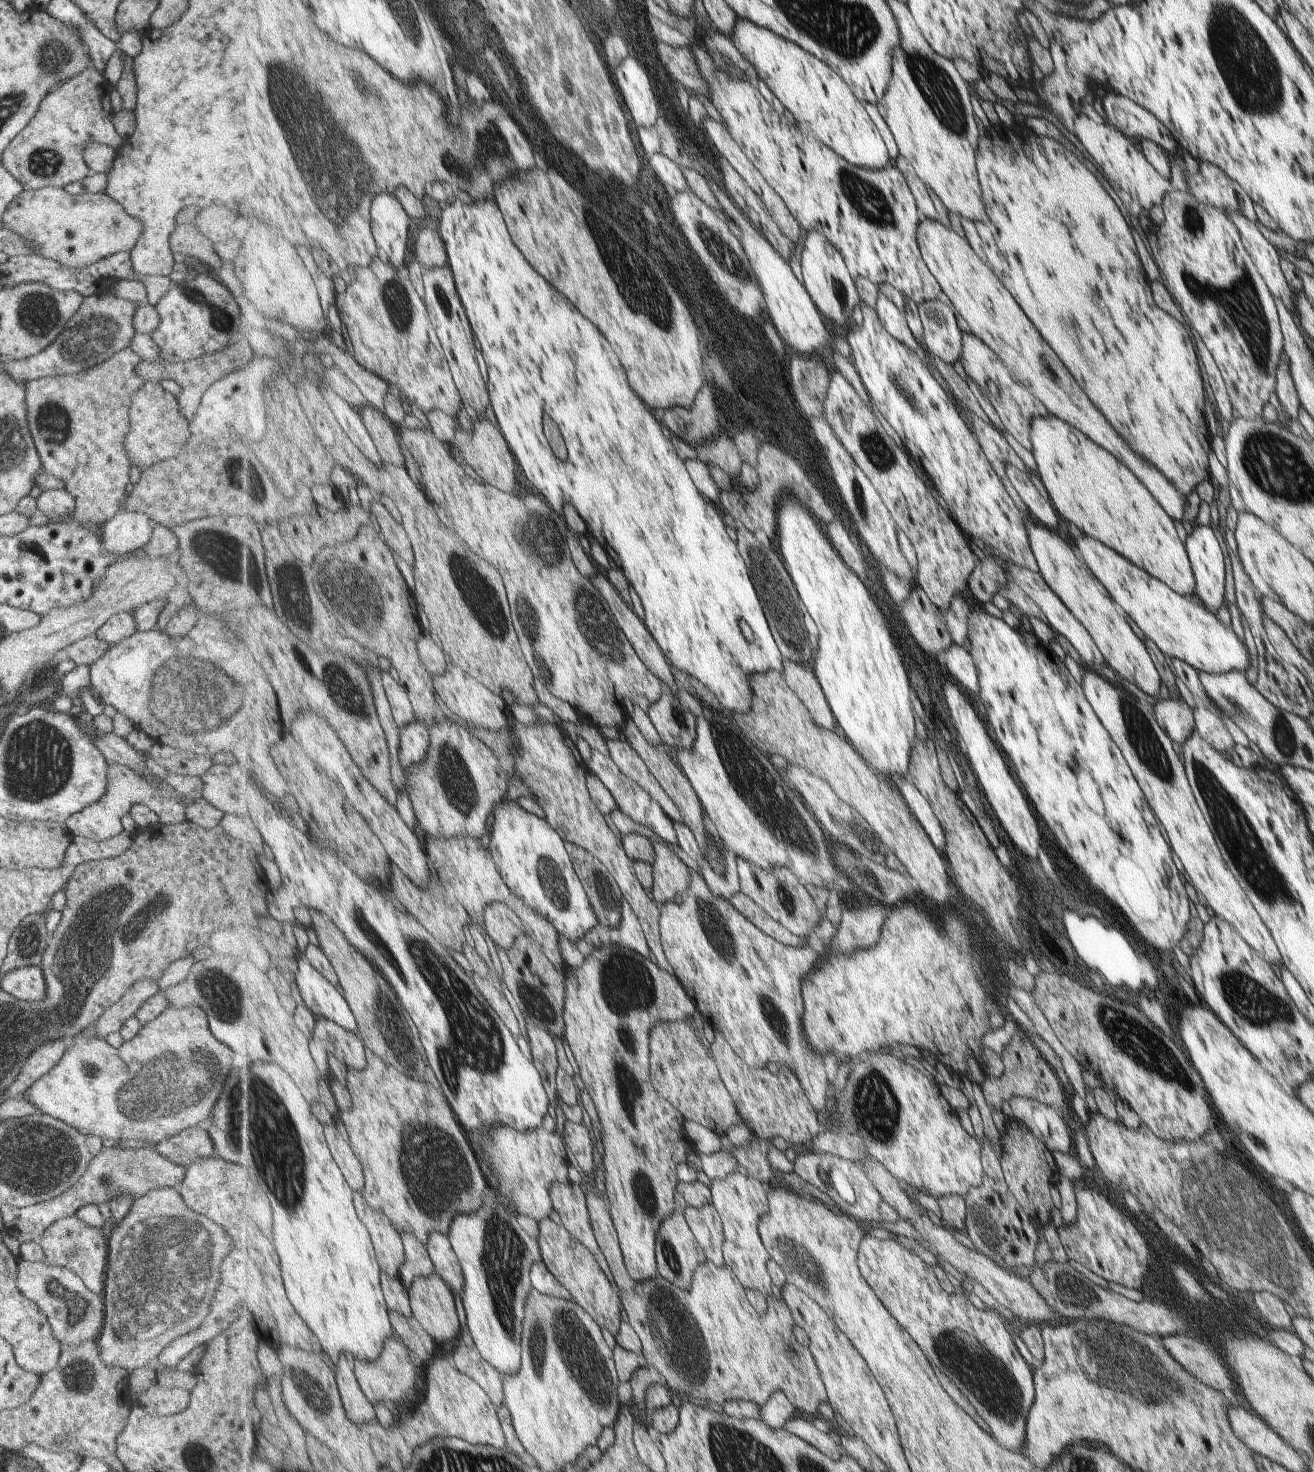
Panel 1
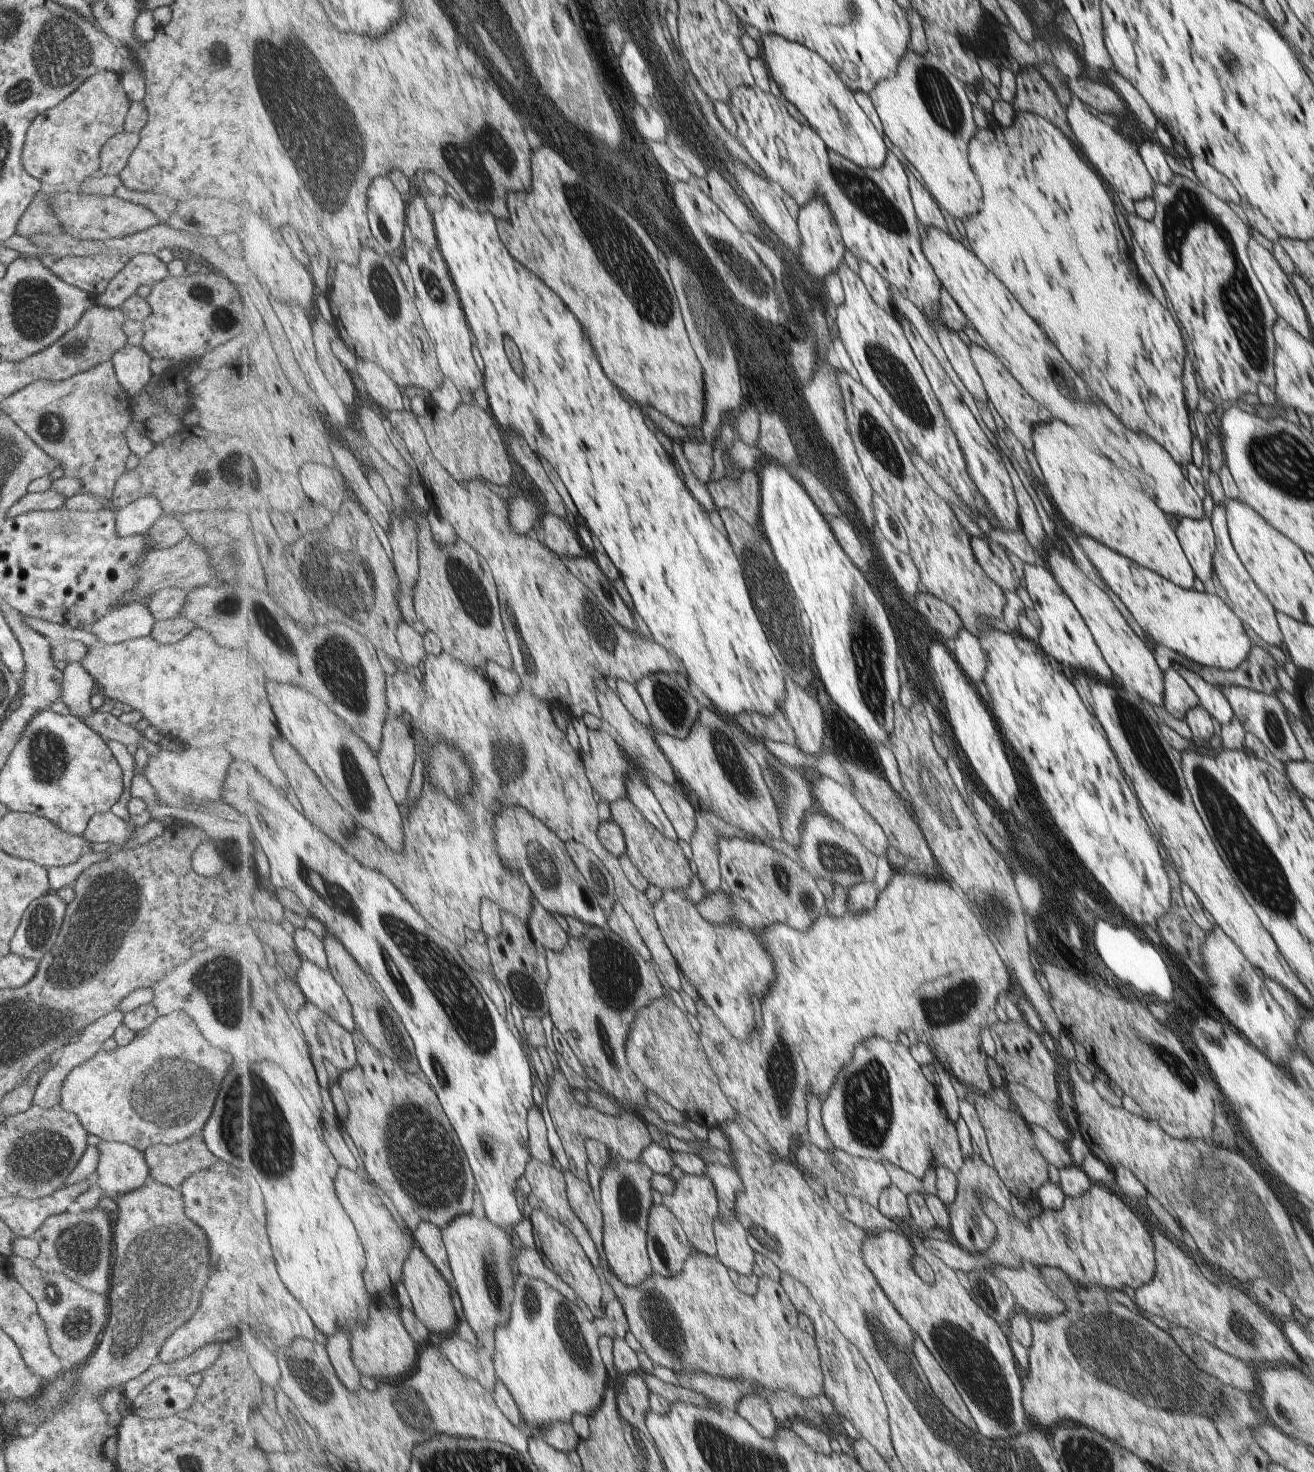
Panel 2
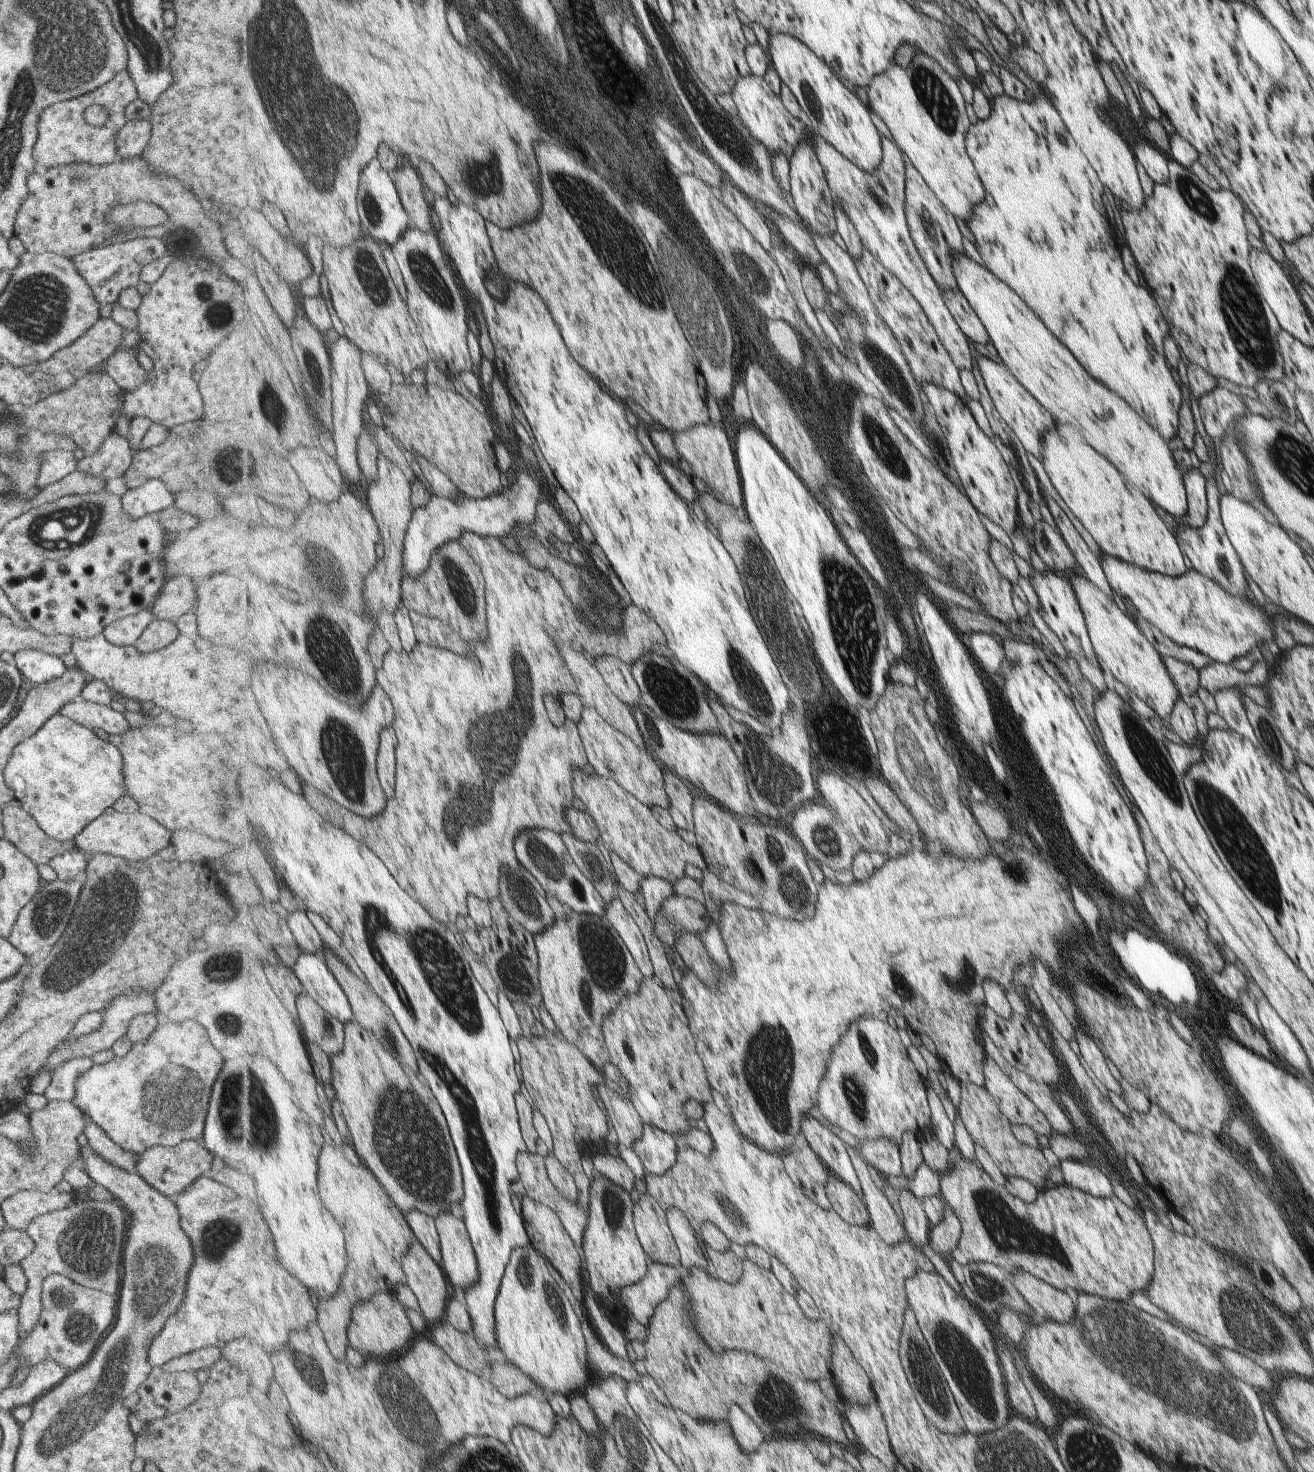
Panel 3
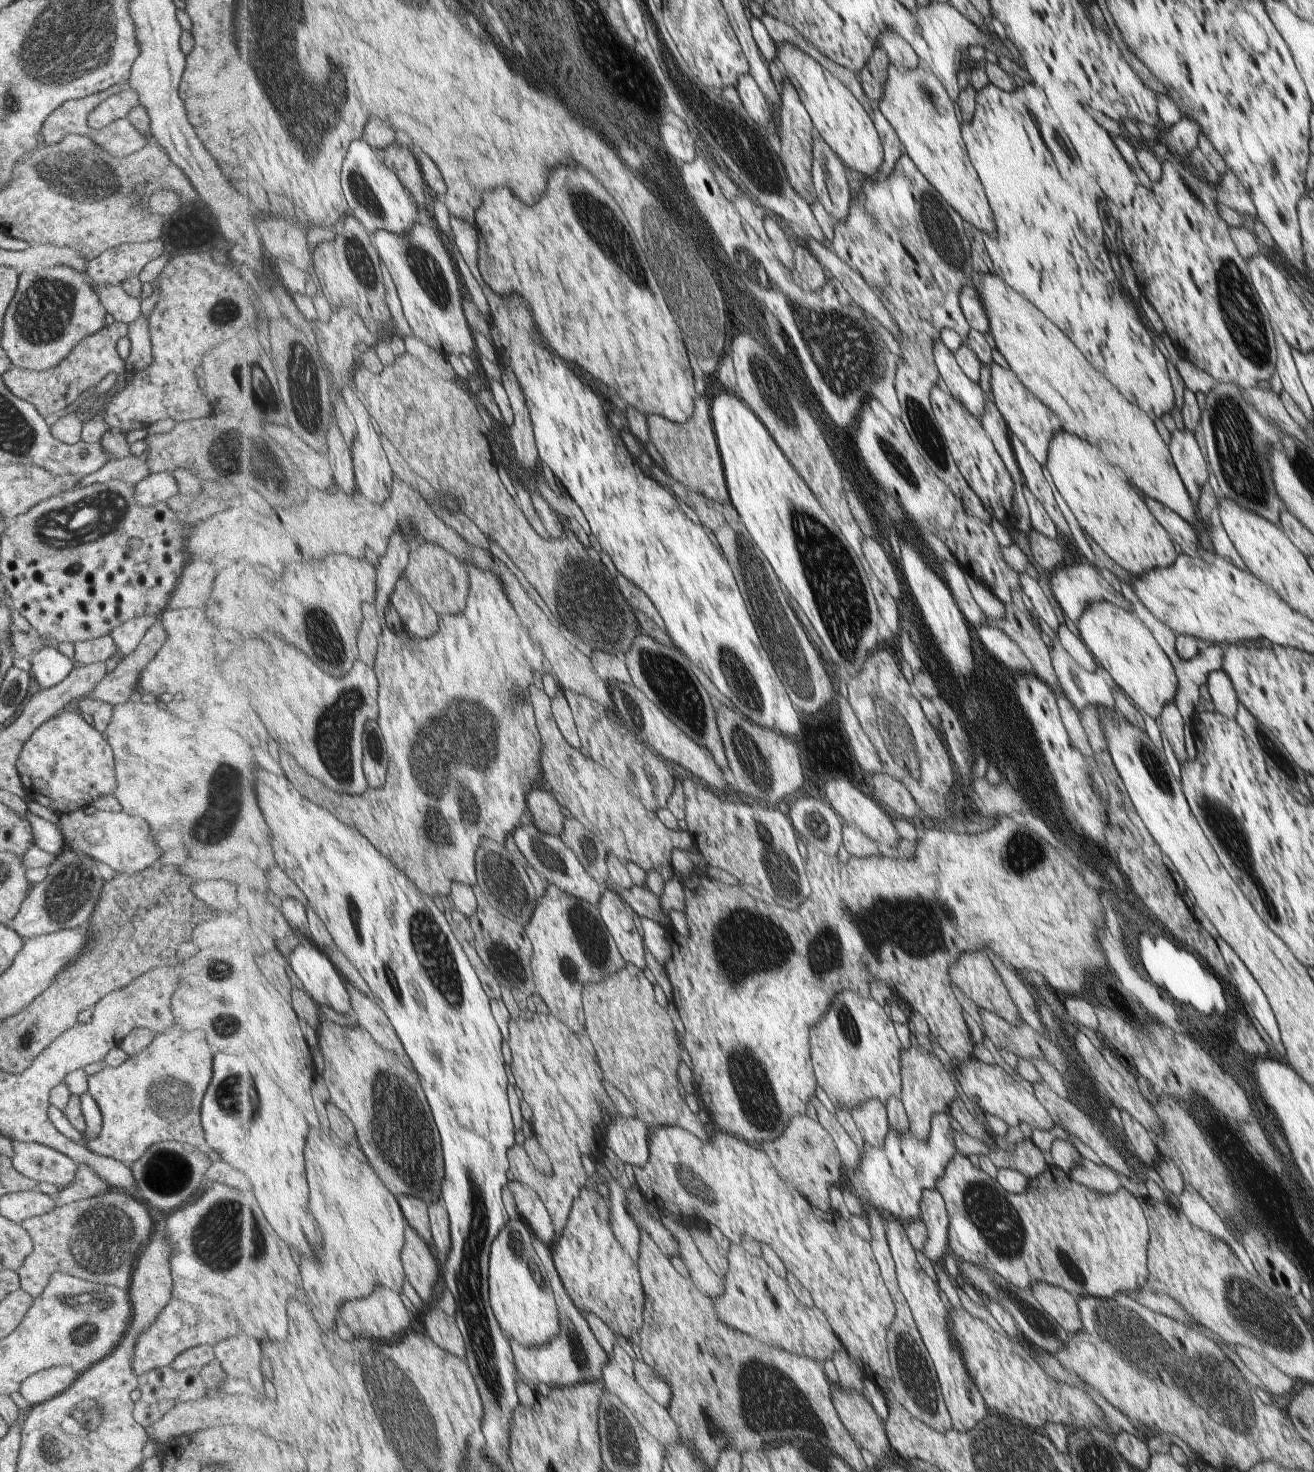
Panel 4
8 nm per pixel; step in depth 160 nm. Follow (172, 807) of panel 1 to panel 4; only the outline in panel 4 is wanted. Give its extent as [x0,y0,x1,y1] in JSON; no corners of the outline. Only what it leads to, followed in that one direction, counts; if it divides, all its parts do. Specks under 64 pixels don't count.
[59,809,163,875]

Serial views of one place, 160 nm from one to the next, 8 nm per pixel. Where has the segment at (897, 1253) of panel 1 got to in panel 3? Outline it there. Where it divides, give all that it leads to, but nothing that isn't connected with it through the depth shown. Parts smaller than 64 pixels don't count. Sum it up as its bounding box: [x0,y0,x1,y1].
[905,1271,1009,1435]

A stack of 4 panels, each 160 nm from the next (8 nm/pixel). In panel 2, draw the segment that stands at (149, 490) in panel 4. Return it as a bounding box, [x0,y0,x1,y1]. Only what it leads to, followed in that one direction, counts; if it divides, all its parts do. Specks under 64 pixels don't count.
[114,495,162,537]

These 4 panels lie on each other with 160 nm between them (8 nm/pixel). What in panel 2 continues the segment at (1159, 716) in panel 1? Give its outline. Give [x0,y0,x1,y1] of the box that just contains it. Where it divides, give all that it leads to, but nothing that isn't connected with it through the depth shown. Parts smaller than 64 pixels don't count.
[1163,666,1198,720]

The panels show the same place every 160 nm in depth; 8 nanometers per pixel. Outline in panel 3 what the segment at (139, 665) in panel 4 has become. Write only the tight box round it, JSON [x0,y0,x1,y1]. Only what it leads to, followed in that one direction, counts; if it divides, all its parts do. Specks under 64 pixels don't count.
[133,618,177,654]

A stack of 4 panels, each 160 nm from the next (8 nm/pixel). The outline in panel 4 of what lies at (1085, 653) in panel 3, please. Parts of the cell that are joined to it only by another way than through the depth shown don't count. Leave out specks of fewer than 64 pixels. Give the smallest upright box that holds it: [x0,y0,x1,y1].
[1047,564,1133,627]

